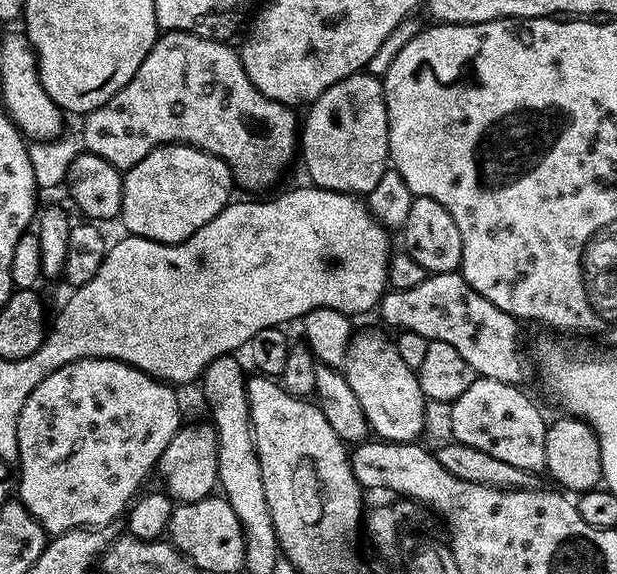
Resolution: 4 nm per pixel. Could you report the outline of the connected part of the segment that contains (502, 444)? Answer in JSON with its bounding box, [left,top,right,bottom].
[450,376,549,473]

